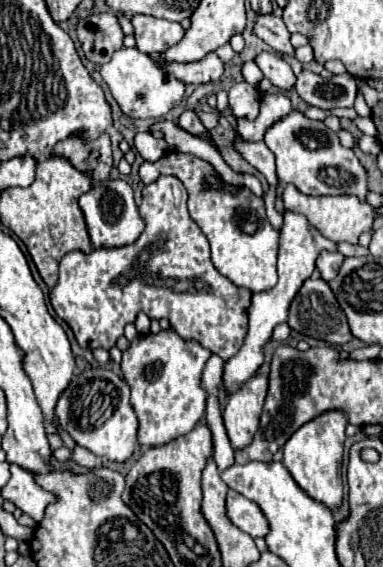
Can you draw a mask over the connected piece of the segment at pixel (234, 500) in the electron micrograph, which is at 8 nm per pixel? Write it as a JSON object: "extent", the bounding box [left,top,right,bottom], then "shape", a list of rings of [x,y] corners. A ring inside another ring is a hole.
{"extent":[227,491,269,537],"shape":[[[237,491],[227,493],[227,515],[245,533],[255,537],[265,537],[269,533],[269,521],[257,503],[245,499]]]}

